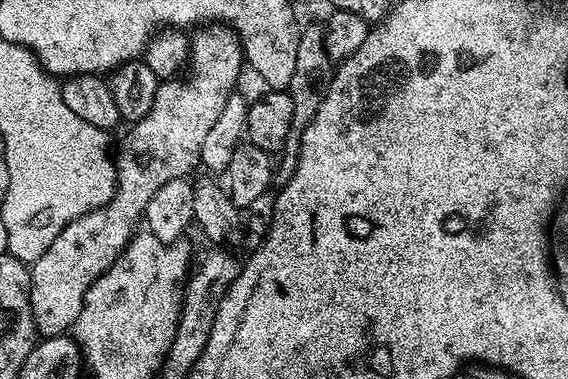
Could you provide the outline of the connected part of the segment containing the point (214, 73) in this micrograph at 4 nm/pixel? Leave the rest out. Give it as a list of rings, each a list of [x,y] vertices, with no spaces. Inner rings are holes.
[[[206,25],[195,30],[190,39],[188,67],[191,71],[187,79],[170,77],[159,82],[152,109],[129,128],[122,148],[117,148],[118,186],[110,202],[67,223],[40,258],[33,260],[29,268],[30,304],[34,330],[39,336],[60,335],[77,324],[88,289],[130,242],[136,231],[134,226],[143,218],[156,189],[173,179],[193,176],[194,166],[203,162],[204,137],[212,130],[228,97],[235,94],[242,67],[244,71],[237,34],[226,25]]]

